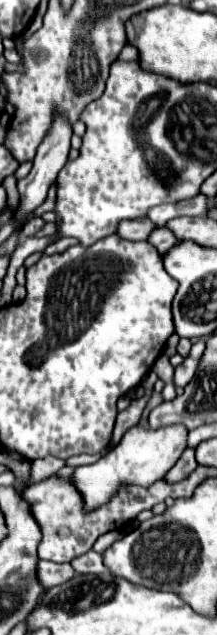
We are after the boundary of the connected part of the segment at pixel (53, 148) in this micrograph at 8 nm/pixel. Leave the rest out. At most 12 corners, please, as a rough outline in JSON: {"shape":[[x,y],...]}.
{"shape":[[54,115],[34,167],[18,181],[18,217],[44,203],[68,161],[72,125]]}

